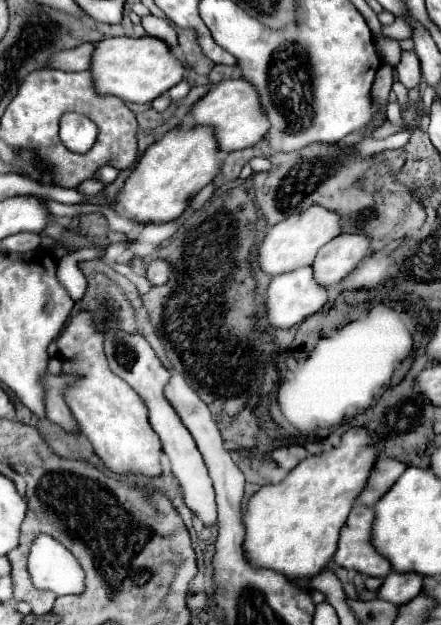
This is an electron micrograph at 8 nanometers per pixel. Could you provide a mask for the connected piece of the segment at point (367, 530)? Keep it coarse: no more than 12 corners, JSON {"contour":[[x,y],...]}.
{"contour":[[355,504],[335,562],[383,578],[391,564],[371,544],[373,512]]}

